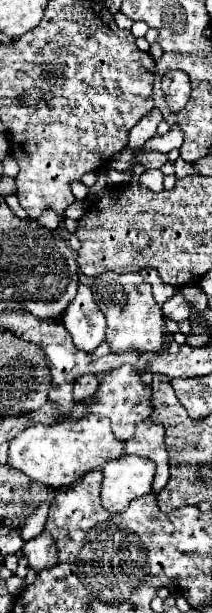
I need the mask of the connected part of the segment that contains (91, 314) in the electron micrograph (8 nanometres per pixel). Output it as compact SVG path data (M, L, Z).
M79 285L75 299L63 313L63 327L81 351L93 351L105 339L105 315L99 311L89 285Z

